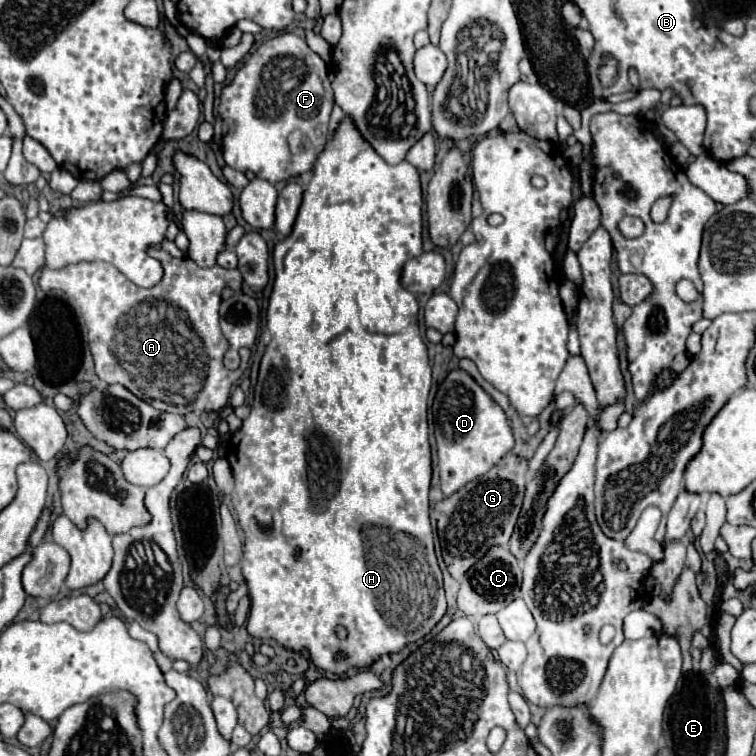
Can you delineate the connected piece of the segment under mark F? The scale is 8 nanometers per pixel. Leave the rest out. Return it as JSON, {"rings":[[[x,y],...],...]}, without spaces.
{"rings":[[[284,32],[248,56],[238,68],[236,76],[220,92],[218,118],[222,120],[222,146],[224,160],[230,168],[240,172],[254,172],[258,178],[270,180],[272,184],[290,180],[314,168],[318,154],[326,146],[328,120],[334,106],[334,94],[328,80],[326,62],[308,48],[306,40],[292,32]]]}

